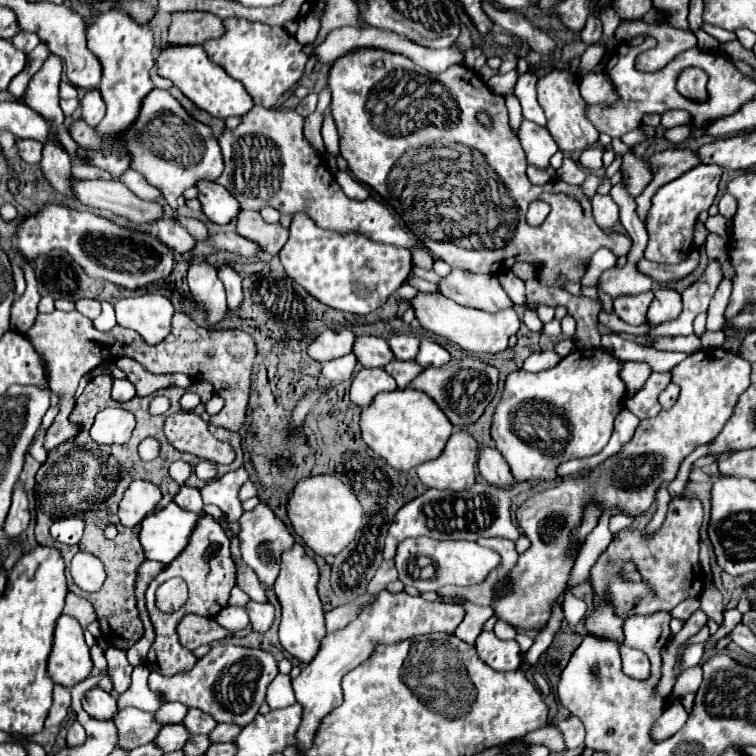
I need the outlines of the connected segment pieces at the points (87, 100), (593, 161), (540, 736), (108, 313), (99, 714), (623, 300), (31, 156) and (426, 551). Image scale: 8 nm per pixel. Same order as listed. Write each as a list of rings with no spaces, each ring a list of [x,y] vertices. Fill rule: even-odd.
[[[97,89],[87,91],[81,99],[81,117],[89,121],[89,125],[99,125],[99,121],[105,117],[105,103],[101,99],[101,93]]]
[[[593,145],[589,149],[582,152],[579,157],[579,162],[584,169],[589,171],[598,170],[603,167],[602,156],[603,149]]]
[[[553,725],[533,731],[529,735],[525,735],[523,739],[529,741],[530,744],[544,745],[553,753],[562,753],[567,750],[561,731]]]
[[[103,303],[103,311],[101,311],[101,317],[97,317],[93,321],[93,327],[97,331],[111,331],[115,327],[115,311],[109,303]]]
[[[91,689],[83,699],[83,709],[89,713],[89,717],[107,721],[117,713],[117,699],[101,689]]]
[[[652,291],[641,293],[641,295],[615,297],[615,313],[619,315],[619,319],[623,319],[629,325],[641,325],[645,323],[645,313],[653,299]]]
[[[17,141],[17,147],[19,147],[19,153],[21,157],[27,161],[27,163],[39,163],[41,161],[41,149],[43,149],[43,143],[41,141]]]
[[[415,537],[415,539],[405,539],[397,547],[397,571],[399,579],[405,585],[417,587],[421,593],[425,591],[437,591],[443,585],[473,585],[485,579],[485,575],[497,567],[497,553],[493,553],[487,547],[481,547],[471,541],[437,541],[431,537]],[[419,557],[429,557],[433,567],[435,567],[435,577],[433,579],[421,579],[419,577],[419,567],[417,559]]]

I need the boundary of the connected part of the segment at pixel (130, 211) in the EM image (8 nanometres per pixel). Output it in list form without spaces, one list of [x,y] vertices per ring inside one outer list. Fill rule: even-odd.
[[[69,177],[69,181],[73,195],[89,207],[109,209],[117,215],[125,215],[135,223],[145,223],[145,221],[153,223],[157,217],[163,217],[159,205],[155,205],[153,201],[139,199],[121,181],[73,179],[73,177]]]

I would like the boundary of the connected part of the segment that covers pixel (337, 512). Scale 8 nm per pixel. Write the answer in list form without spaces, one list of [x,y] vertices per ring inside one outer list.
[[[317,475],[297,483],[287,503],[287,513],[295,533],[305,541],[305,545],[309,545],[317,555],[325,557],[341,553],[355,539],[361,527],[363,507],[351,487],[347,487],[341,479],[331,475]]]

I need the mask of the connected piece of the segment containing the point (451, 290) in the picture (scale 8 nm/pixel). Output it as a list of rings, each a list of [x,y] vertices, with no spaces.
[[[453,269],[445,279],[437,283],[437,291],[453,299],[459,305],[497,311],[513,307],[511,299],[503,291],[495,275],[481,275],[463,269]]]

